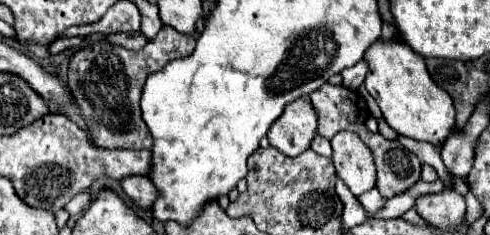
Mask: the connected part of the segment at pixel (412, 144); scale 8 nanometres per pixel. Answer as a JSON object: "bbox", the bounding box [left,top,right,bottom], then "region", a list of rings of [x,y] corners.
{"bbox":[397,135,453,186],"region":[[[401,135],[398,136],[397,140],[399,140],[403,146],[407,146],[413,154],[417,154],[421,162],[427,162],[427,164],[435,166],[439,178],[443,178],[443,182],[447,182],[447,186],[453,186],[451,176],[449,176],[447,168],[445,168],[443,162],[441,162],[441,148],[437,148],[435,144],[429,144],[429,142],[415,142],[415,140],[403,138]]]}

